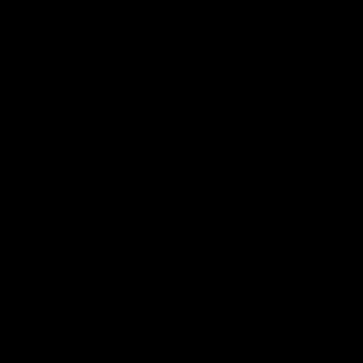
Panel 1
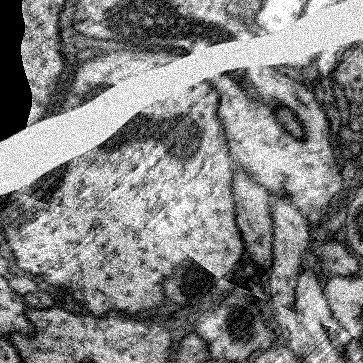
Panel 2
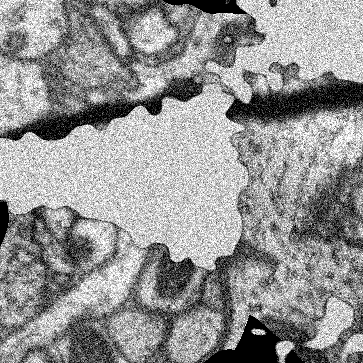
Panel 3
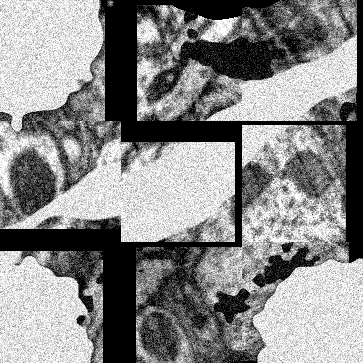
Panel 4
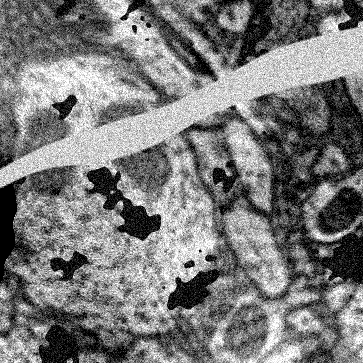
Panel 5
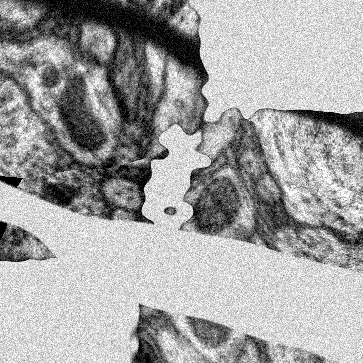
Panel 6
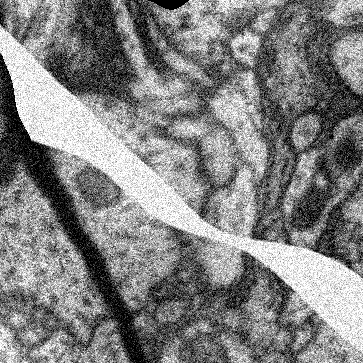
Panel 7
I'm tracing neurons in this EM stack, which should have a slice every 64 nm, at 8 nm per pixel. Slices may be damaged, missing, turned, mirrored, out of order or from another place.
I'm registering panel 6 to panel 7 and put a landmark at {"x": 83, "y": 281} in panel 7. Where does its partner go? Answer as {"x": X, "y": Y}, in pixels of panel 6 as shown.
{"x": 342, "y": 204}

